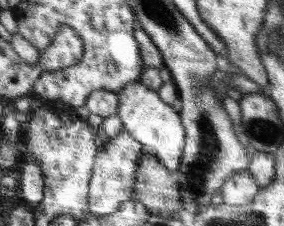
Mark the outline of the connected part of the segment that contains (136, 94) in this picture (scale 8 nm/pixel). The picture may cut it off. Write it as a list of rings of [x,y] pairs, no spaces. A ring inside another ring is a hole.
[[[134,81],[131,85],[118,92],[120,104],[116,113],[125,130],[131,137],[143,144],[143,149],[157,158],[171,173],[177,173],[185,153],[186,130],[181,113],[176,111],[168,102],[164,102],[161,95],[141,81]]]

